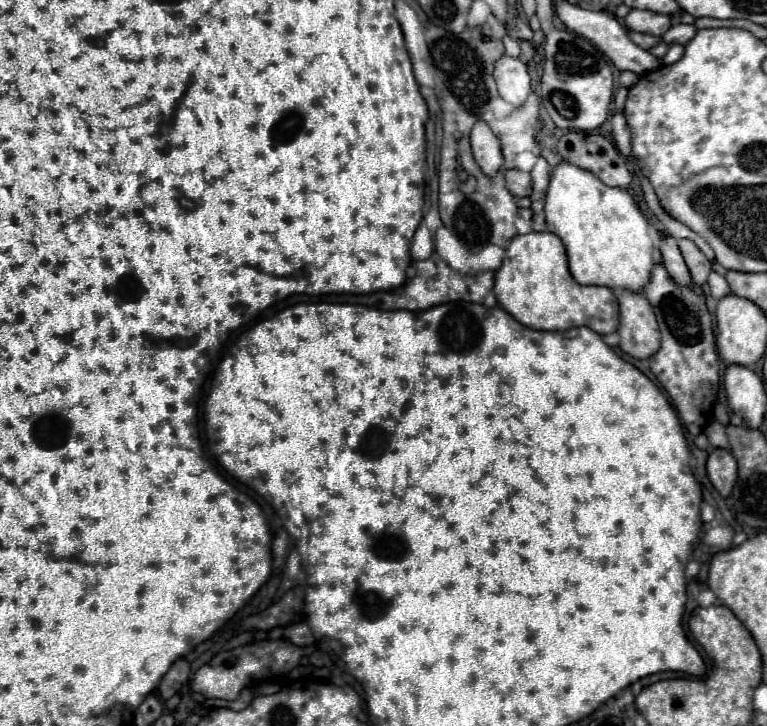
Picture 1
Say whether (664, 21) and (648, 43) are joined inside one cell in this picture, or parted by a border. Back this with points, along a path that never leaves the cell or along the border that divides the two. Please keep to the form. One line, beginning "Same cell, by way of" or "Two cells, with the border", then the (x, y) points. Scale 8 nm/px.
Two cells, with the border (628, 31), (640, 32), (641, 34), (652, 34), (653, 36), (662, 37)

